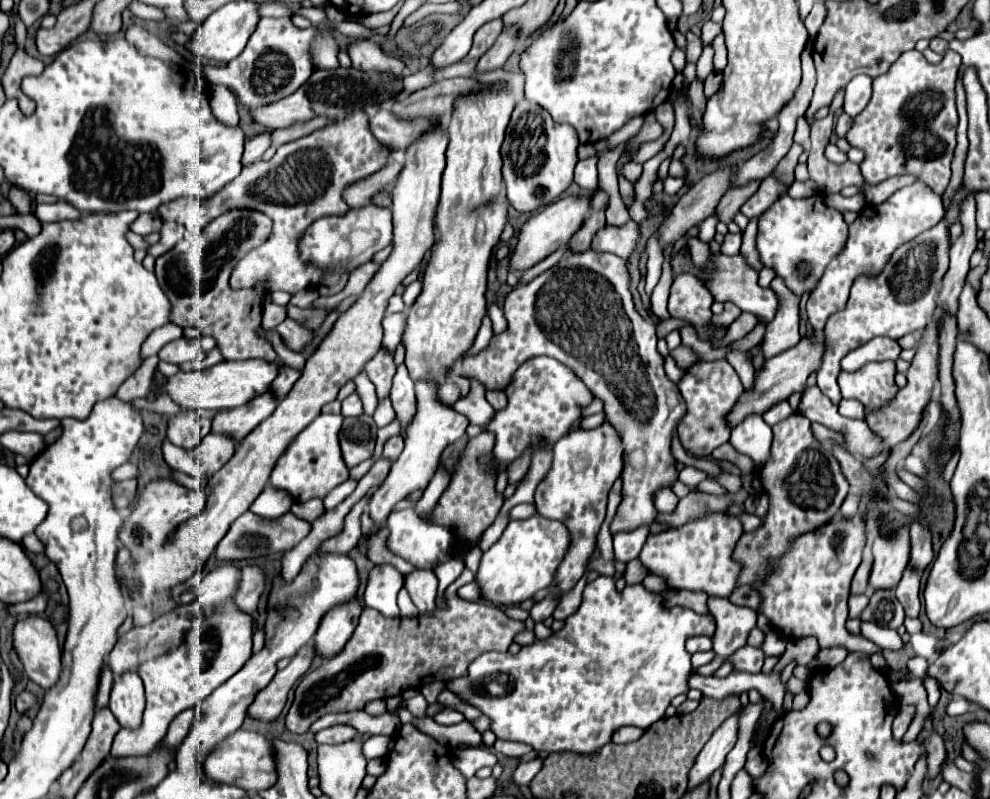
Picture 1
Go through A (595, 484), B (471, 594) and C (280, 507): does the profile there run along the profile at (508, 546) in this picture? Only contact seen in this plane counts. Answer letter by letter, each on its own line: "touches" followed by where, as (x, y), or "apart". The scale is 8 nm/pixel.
A: touches (566, 547)
B: touches (480, 590)
C: apart

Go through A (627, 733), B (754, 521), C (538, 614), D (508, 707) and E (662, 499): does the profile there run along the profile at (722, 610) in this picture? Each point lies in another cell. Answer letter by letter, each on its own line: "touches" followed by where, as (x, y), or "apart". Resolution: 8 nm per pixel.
A: apart
B: apart
C: apart
D: touches (715, 623)
E: apart

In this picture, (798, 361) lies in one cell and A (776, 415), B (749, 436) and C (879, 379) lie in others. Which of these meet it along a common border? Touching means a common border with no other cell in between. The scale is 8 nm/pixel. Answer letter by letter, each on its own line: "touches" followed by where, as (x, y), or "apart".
A: touches (772, 405)
B: touches (745, 416)
C: apart

